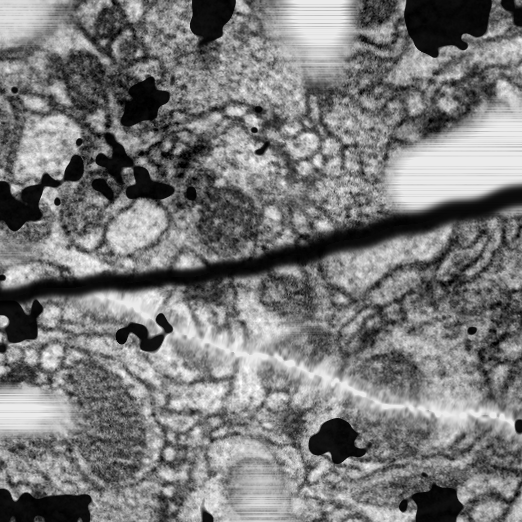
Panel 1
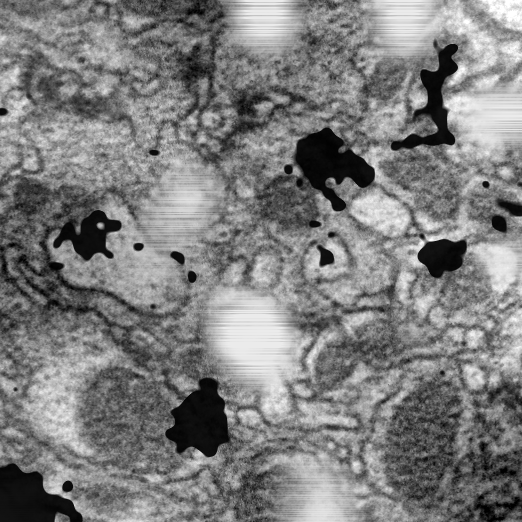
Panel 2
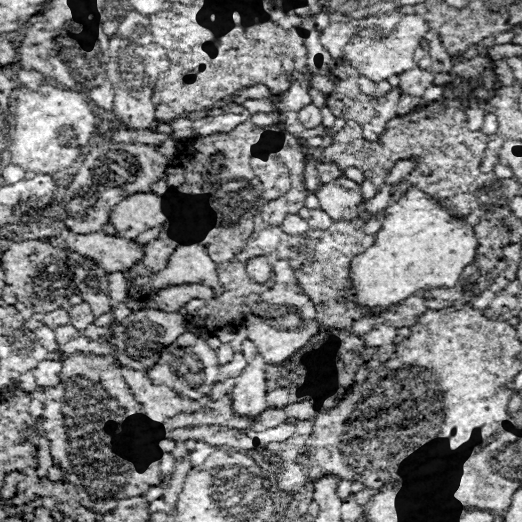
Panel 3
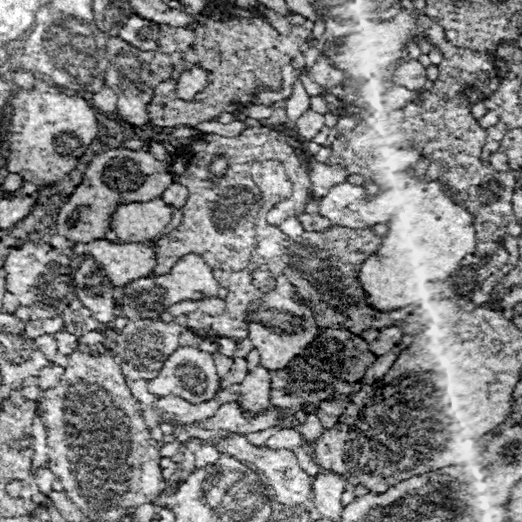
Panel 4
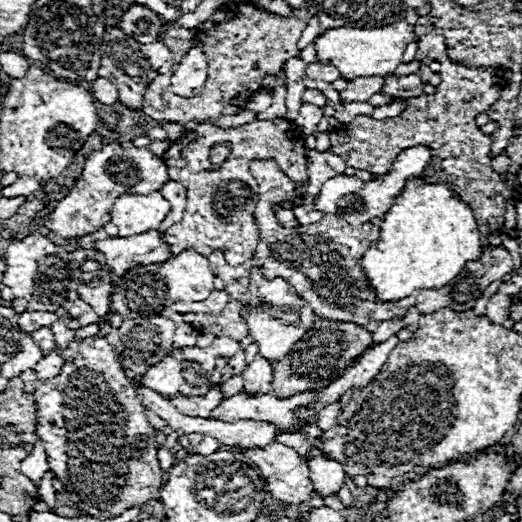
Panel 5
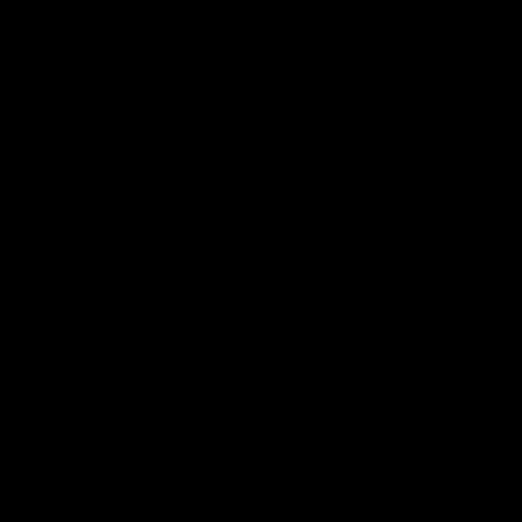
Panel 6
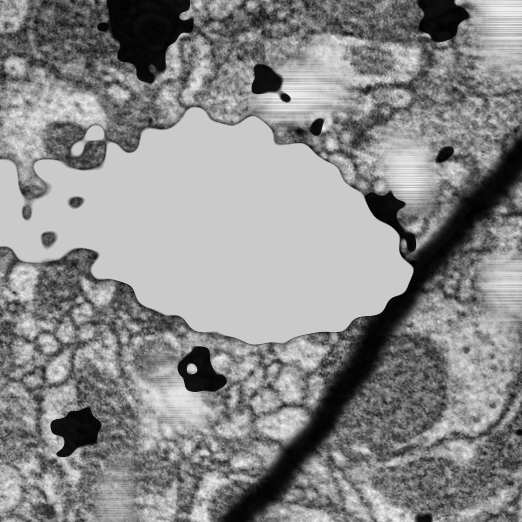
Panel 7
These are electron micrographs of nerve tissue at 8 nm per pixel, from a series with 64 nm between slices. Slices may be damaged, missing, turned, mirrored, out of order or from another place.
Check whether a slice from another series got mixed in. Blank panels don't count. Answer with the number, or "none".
none

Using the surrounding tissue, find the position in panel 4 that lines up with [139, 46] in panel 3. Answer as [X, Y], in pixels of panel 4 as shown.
[141, 53]

